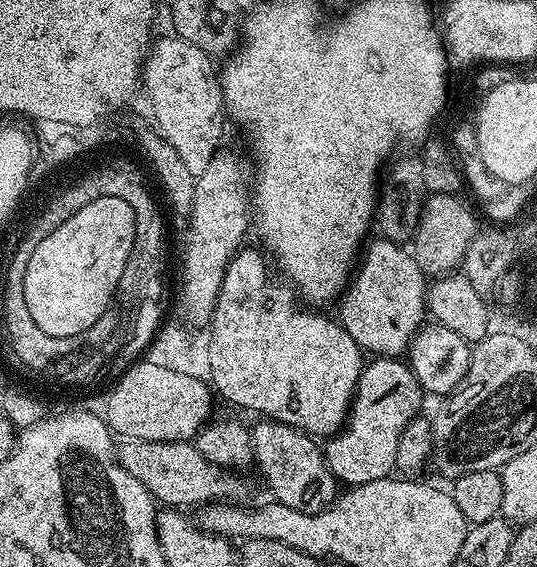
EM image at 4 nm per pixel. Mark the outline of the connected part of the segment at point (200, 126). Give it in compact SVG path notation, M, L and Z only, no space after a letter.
M168 34L152 43L141 69L141 78L151 84L151 96L155 96L155 114L159 112L155 122L160 134L195 174L209 166L215 153L220 151L219 139L223 136L223 86L217 68L211 64L214 64L212 57L207 56L205 50Z

